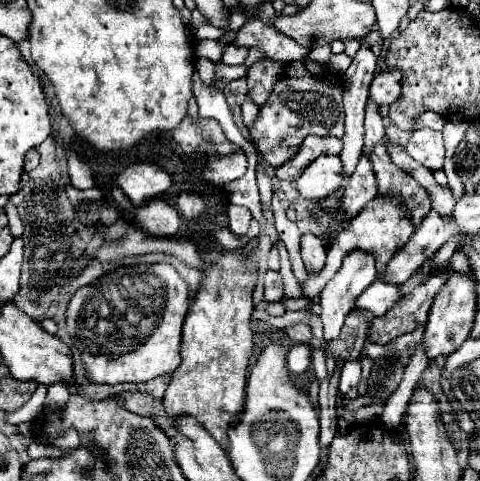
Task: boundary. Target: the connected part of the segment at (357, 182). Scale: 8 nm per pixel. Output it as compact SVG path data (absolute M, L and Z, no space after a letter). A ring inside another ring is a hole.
M362 155L356 171L350 175L350 181L346 183L346 191L342 197L344 211L350 217L354 217L376 195L378 195L378 185L376 185L372 163L370 163L370 159L366 159L366 155Z

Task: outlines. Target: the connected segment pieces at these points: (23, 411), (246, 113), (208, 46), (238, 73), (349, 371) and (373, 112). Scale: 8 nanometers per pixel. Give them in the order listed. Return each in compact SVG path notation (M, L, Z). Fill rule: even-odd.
M39 384L29 401L18 411L6 413L6 421L12 425L19 425L24 422L33 422L44 409L44 402L47 395L47 386Z
M247 95L244 103L241 106L242 120L246 127L250 127L257 117L259 108Z
M200 39L196 43L196 55L212 59L212 61L220 61L220 57L224 53L224 47L226 47L226 43L222 43L220 39L216 39L216 41L212 41L212 39Z
M218 63L218 81L214 83L214 87L218 87L218 89L224 89L224 85L226 85L226 83L230 83L232 79L236 79L236 77L242 77L242 75L246 75L246 65L230 67L230 65Z
M346 361L340 377L342 397L358 399L358 381L360 381L360 361Z
M368 99L366 103L366 121L364 121L364 151L370 151L372 145L376 145L384 137L384 119L378 113L378 105Z

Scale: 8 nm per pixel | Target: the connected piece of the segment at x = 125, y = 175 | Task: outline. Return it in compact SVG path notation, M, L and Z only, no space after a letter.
M136 163L120 173L118 183L134 205L142 205L146 199L164 193L172 185L172 179L160 167L150 167L150 163Z

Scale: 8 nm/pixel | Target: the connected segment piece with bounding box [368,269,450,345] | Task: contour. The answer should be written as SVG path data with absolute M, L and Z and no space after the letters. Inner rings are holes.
M442 269L440 273L434 273L422 287L416 287L410 295L402 297L384 317L376 317L368 331L368 341L386 345L392 339L412 333L416 327L424 325L428 319L430 303L434 301L434 295L442 289L442 283L450 271Z

